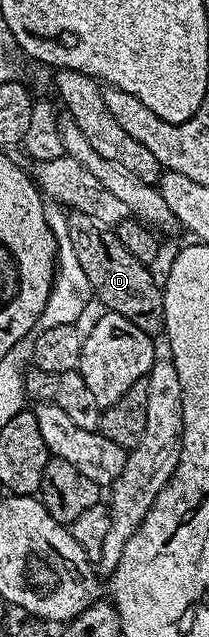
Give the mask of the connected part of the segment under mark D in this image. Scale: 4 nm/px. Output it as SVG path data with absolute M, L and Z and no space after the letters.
M73 212L69 215L69 238L75 247L76 258L94 290L93 297L100 300L101 307L135 322L151 336L157 335L157 331L159 333L163 329L163 296L159 281L156 282L150 272L152 270L128 253L113 229L86 214Z

